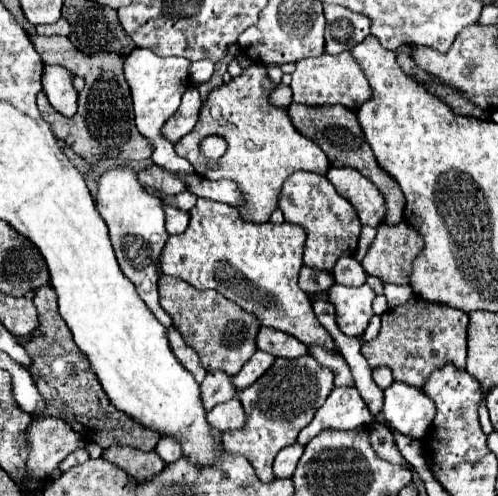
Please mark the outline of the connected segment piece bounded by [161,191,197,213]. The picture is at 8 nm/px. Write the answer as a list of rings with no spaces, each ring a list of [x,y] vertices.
[[[183,191],[179,195],[161,195],[161,199],[167,203],[167,205],[175,205],[177,209],[189,213],[193,207],[195,207],[195,201],[197,201],[197,195],[189,193],[189,191]]]

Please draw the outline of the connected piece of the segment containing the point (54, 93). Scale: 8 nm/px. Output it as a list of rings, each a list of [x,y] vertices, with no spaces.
[[[45,65],[43,91],[49,103],[65,117],[73,117],[77,111],[77,91],[73,87],[73,75],[63,65]]]

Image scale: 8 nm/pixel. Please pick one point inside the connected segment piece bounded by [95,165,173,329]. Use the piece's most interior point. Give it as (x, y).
(135, 218)

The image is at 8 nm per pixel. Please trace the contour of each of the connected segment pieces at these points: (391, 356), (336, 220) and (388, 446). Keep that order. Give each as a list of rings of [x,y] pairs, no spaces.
[[[413,297],[409,303],[383,313],[381,321],[383,325],[379,335],[373,341],[365,341],[361,345],[361,353],[371,369],[389,367],[395,381],[403,381],[411,387],[423,387],[431,371],[445,365],[465,369],[469,323],[467,313],[423,301],[421,297]]]
[[[295,171],[281,189],[279,195],[279,209],[285,215],[287,223],[301,225],[305,229],[307,245],[305,245],[305,265],[331,271],[335,261],[343,255],[355,255],[357,239],[361,233],[361,223],[351,209],[349,201],[337,195],[331,181],[325,175],[311,173],[311,171]]]
[[[373,423],[371,425],[371,445],[387,461],[399,463],[399,465],[403,463],[403,457],[401,457],[397,445],[395,445],[395,439],[393,439],[391,429],[387,429],[387,427],[379,425],[379,423]]]

